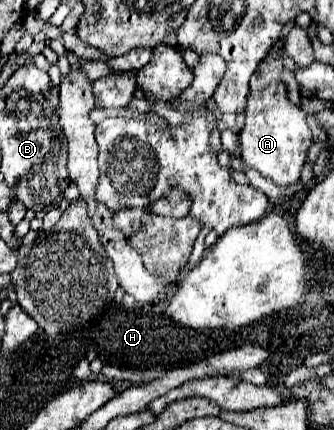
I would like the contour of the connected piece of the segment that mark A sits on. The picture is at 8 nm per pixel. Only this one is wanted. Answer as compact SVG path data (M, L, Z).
M281 50L269 52L269 56L259 64L257 72L251 76L251 82L249 82L251 96L247 100L247 106L251 106L251 112L247 112L245 108L247 122L241 132L241 162L245 166L259 170L263 176L271 178L273 182L281 180L277 176L283 176L285 180L293 178L297 182L303 170L303 162L307 158L307 150L313 144L313 138L305 122L307 112L303 108L297 108L289 100L285 86L279 80L283 72L281 54L283 54Z

